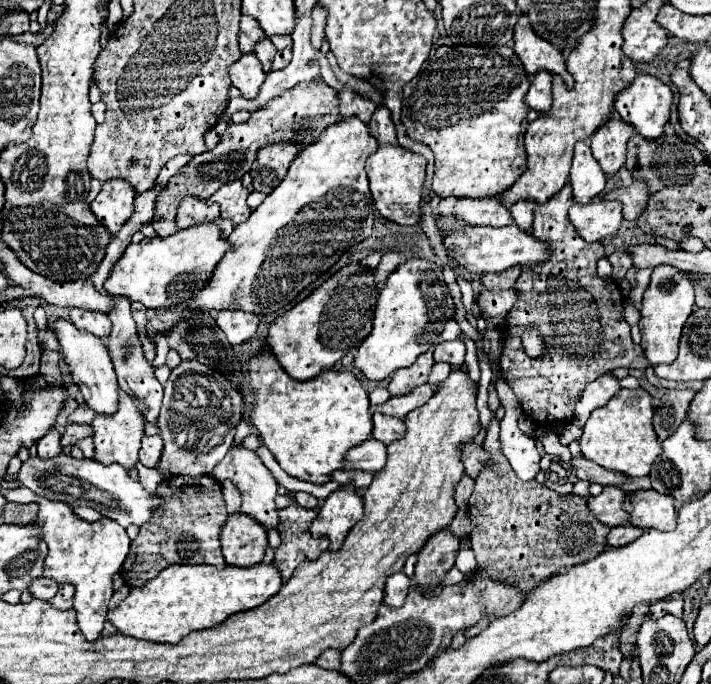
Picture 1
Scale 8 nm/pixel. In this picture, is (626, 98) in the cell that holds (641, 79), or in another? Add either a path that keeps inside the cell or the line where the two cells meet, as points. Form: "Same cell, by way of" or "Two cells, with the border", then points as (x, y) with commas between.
Same cell, by way of (635, 89)

